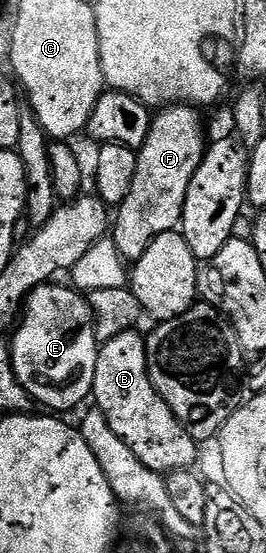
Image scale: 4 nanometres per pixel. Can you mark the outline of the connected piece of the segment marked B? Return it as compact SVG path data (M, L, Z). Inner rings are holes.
M131 329L115 336L115 340L100 343L95 364L92 401L97 401L94 402L96 409L101 410L103 416L107 418L111 430L127 444L128 448L131 448L131 452L147 468L153 469L162 476L173 470L190 469L197 458L199 443L189 435L187 428L175 416L175 412L171 412L171 408L167 408L167 400L163 400L163 396L159 396L159 392L155 392L155 384L151 384L151 376L147 372L146 335L137 333L136 329Z

